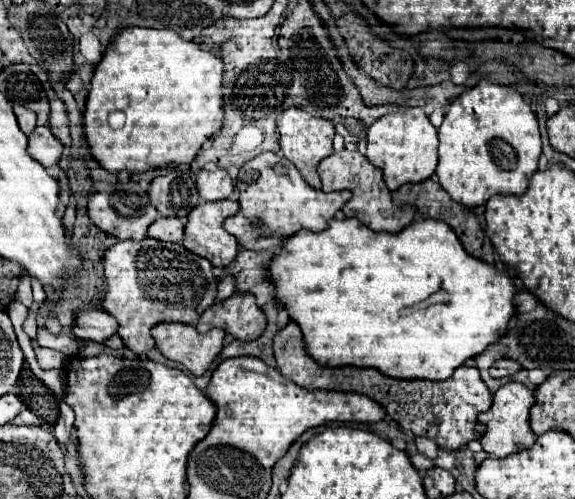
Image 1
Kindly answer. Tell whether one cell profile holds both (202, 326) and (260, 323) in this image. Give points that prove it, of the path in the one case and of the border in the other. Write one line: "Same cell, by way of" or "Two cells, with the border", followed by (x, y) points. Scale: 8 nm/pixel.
Same cell, by way of (230, 316), (243, 321), (254, 317)

